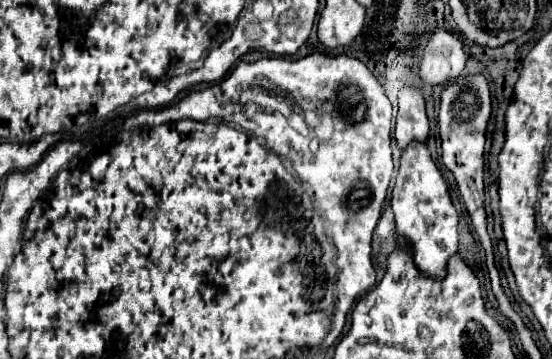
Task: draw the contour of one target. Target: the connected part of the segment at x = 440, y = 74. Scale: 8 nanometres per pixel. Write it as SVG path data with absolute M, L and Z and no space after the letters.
M434 28L420 64L420 78L432 86L454 82L462 74L464 62L466 54L462 42L448 30Z

